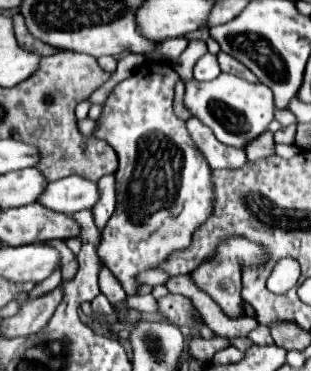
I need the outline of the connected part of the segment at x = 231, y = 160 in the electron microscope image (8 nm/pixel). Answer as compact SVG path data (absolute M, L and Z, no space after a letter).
M189 118L187 130L203 152L203 156L207 158L211 170L239 170L249 162L245 150L235 150L231 146L221 144L211 132L211 128L205 126L199 118Z

